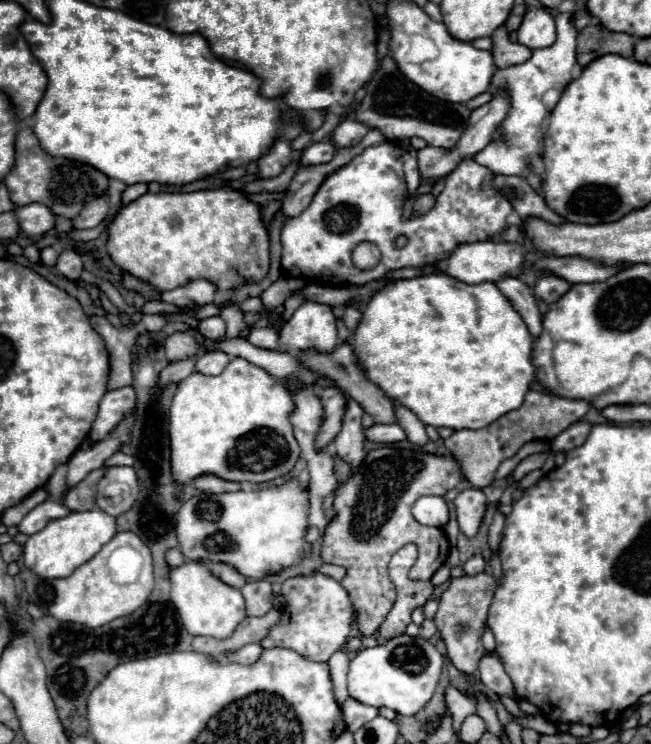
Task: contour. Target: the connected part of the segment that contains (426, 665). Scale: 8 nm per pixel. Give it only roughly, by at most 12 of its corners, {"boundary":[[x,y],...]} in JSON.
{"boundary":[[402,634],[352,658],[348,692],[414,716],[444,658]]}

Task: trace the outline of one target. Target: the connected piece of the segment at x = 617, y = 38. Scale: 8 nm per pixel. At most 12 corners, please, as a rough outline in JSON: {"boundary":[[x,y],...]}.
{"boundary":[[604,26],[578,32],[578,64],[596,56],[632,56],[634,36]]}

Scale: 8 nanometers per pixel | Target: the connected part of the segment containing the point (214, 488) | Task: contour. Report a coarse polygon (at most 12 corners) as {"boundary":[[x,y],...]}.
{"boundary":[[202,474],[192,480],[208,494],[234,492],[240,482],[228,482],[216,474]]}

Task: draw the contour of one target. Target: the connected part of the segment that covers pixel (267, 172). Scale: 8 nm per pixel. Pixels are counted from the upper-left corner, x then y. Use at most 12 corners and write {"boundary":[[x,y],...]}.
{"boundary":[[278,140],[258,160],[258,176],[274,178],[292,162],[288,142]]}

